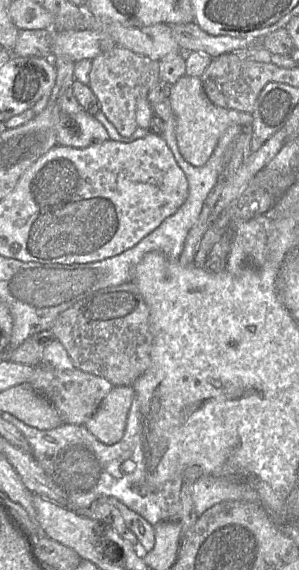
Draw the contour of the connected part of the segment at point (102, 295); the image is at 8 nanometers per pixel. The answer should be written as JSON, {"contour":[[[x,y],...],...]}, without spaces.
{"contour":[[[132,282],[102,289],[61,312],[51,329],[75,368],[108,380],[113,386],[132,385],[151,366],[153,334],[150,311],[139,289]]]}

